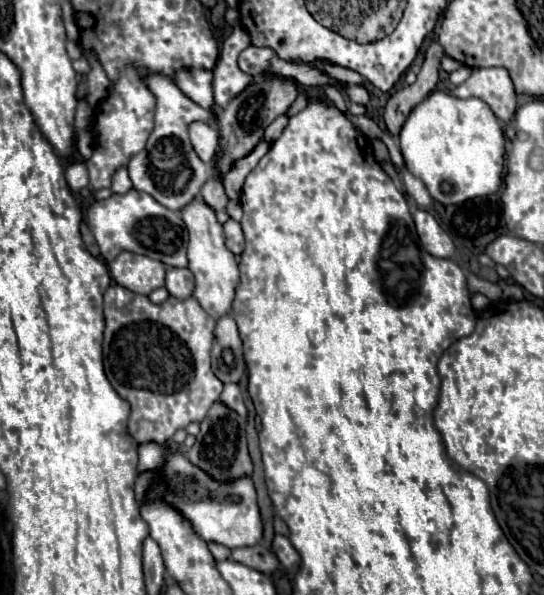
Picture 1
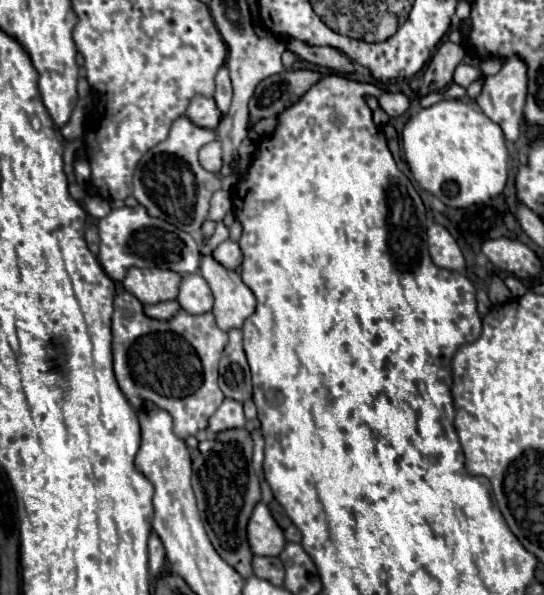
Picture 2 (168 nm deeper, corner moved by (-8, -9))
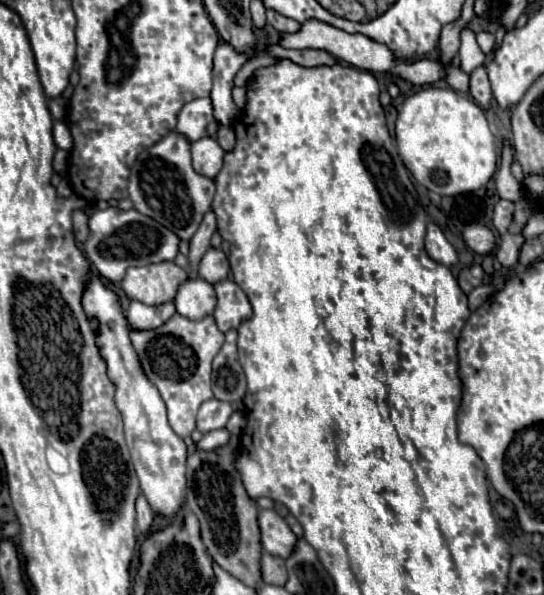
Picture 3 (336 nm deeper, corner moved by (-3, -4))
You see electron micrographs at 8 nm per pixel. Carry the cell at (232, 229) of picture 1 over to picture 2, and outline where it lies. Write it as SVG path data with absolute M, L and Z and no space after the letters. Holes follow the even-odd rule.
M226 240L222 242L218 248L212 250L212 258L222 264L224 268L228 270L238 270L240 264L242 264L242 252L240 252L240 246L232 240Z

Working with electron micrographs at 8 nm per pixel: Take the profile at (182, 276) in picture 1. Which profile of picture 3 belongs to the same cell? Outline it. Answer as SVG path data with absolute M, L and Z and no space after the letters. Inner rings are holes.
M189 277L177 289L175 307L177 313L187 319L203 319L203 315L211 315L215 309L213 285L201 277Z

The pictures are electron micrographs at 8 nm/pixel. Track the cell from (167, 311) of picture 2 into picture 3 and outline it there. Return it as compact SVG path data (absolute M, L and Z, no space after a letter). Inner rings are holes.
M131 301L131 307L127 309L125 315L131 327L147 329L147 327L163 325L173 313L175 313L175 305L171 301L163 305L145 305L139 301Z

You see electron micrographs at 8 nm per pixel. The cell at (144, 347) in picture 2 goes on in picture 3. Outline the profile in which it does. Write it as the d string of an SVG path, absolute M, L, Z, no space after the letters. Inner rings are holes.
M175 313L167 323L157 329L129 329L133 349L139 357L139 363L147 375L147 379L159 389L167 413L169 425L179 437L187 437L195 429L195 415L203 401L213 397L211 391L211 361L219 353L225 337L217 329L215 319L211 315L191 321L179 313Z

